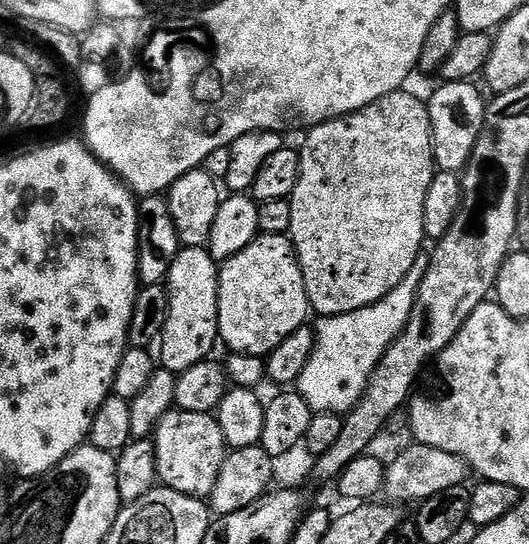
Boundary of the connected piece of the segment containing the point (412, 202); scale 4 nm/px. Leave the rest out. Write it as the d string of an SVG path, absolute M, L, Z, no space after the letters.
M409 90L391 92L382 98L375 100L370 106L362 110L352 112L348 116L339 116L337 120L328 120L325 124L317 124L307 129L308 137L304 145L299 145L300 153L300 177L291 194L292 209L290 210L290 226L288 232L296 256L300 260L300 268L304 272L306 282L306 294L313 313L317 317L341 316L350 314L354 310L362 310L374 302L378 302L390 290L394 290L406 278L406 274L414 266L416 260L421 259L420 247L426 244L424 235L424 207L426 206L426 194L430 190L430 182L438 169L432 158L432 123L428 113L427 103L419 100Z

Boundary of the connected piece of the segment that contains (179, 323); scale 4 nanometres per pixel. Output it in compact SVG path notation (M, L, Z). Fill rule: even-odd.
M181 247L179 254L167 265L167 276L168 317L164 334L158 341L158 360L168 372L179 374L190 370L190 366L209 359L213 355L212 347L218 344L220 268L207 247Z

